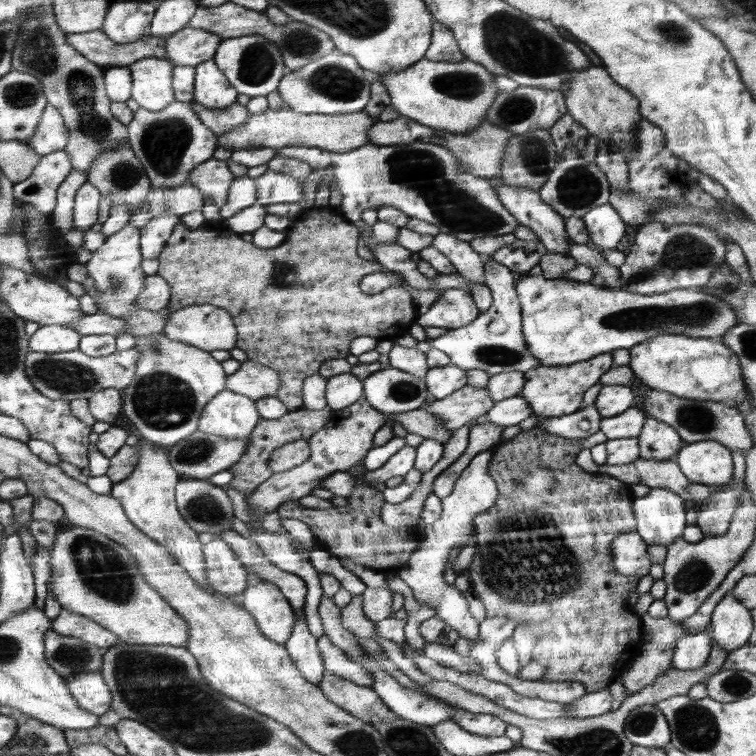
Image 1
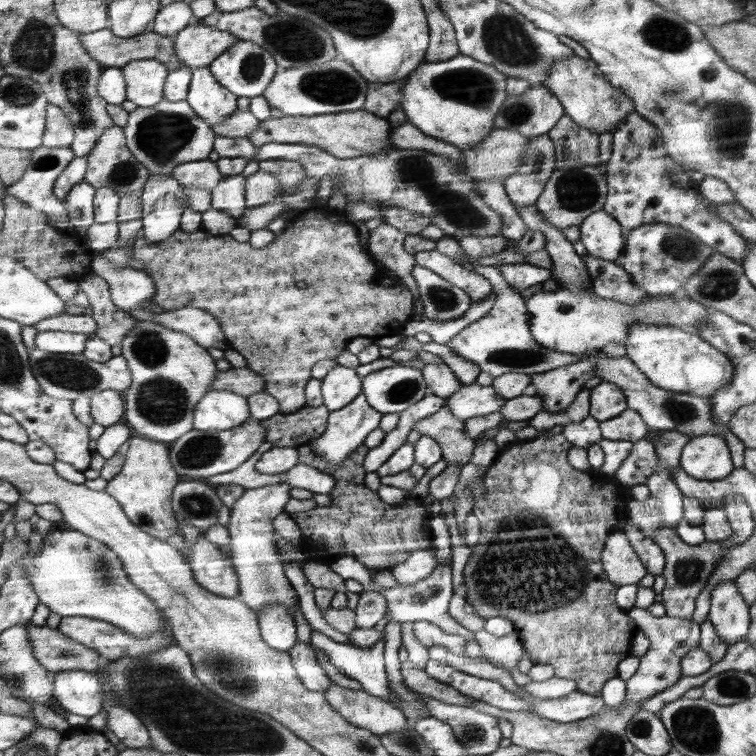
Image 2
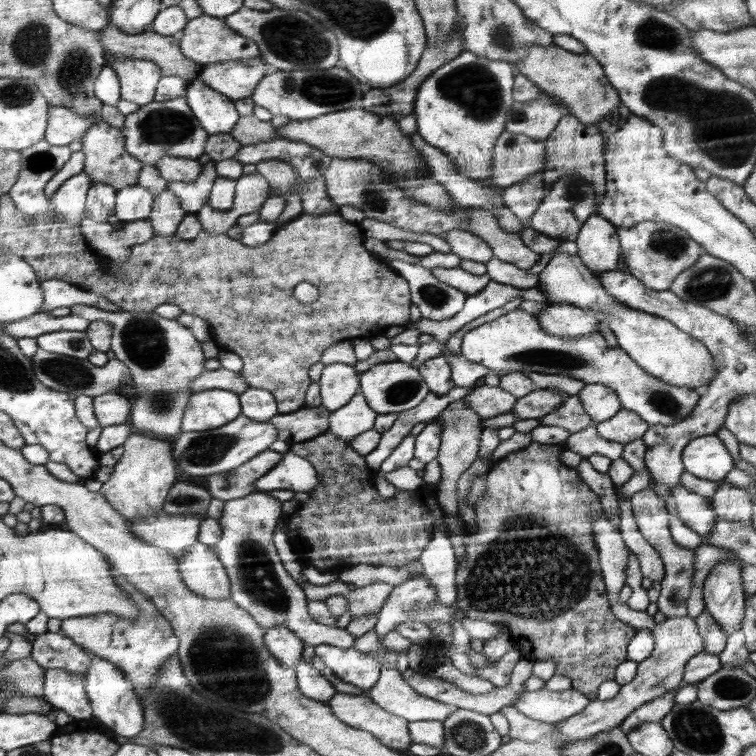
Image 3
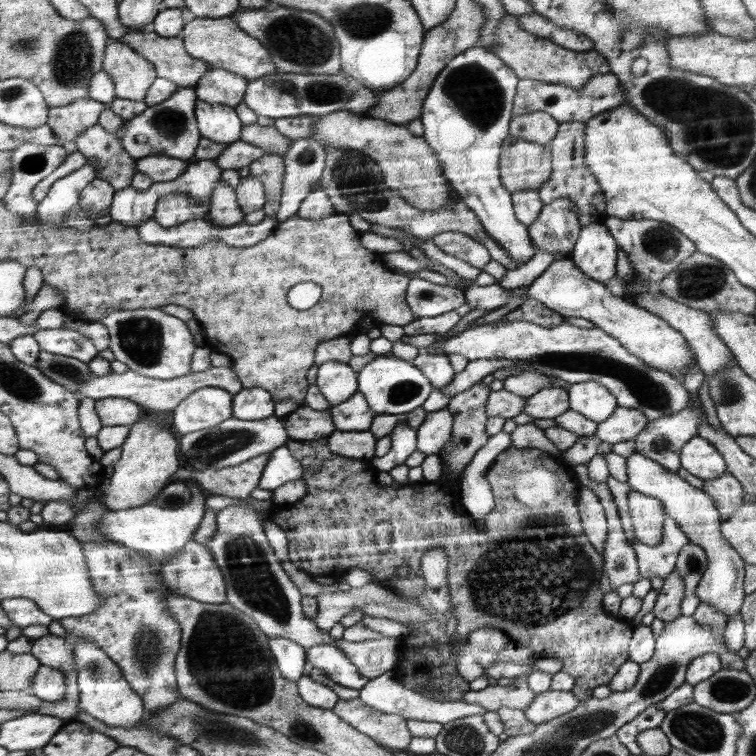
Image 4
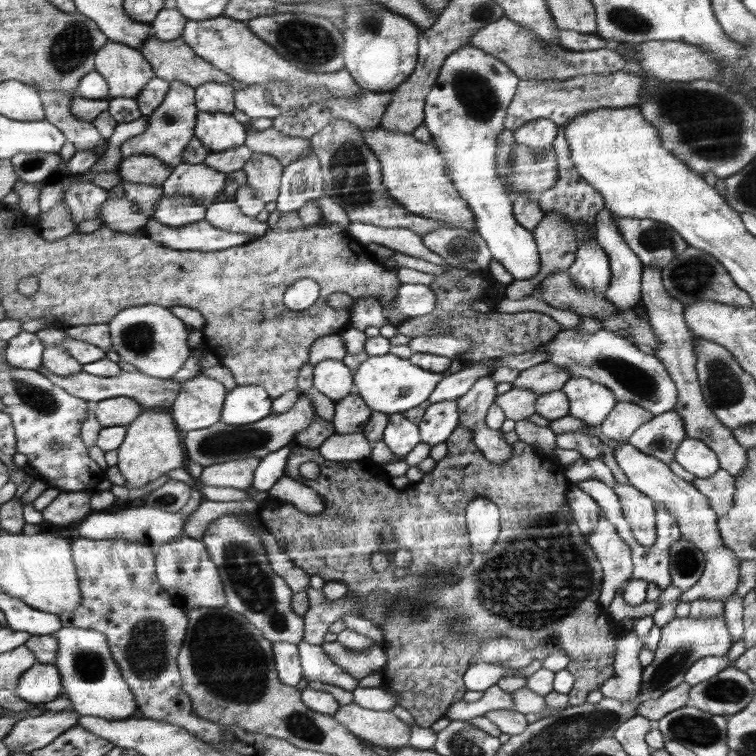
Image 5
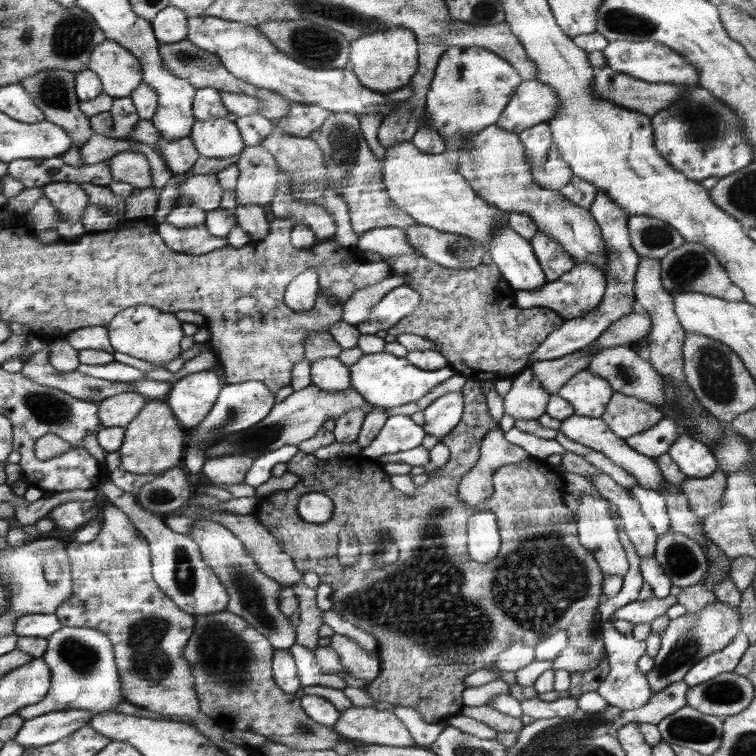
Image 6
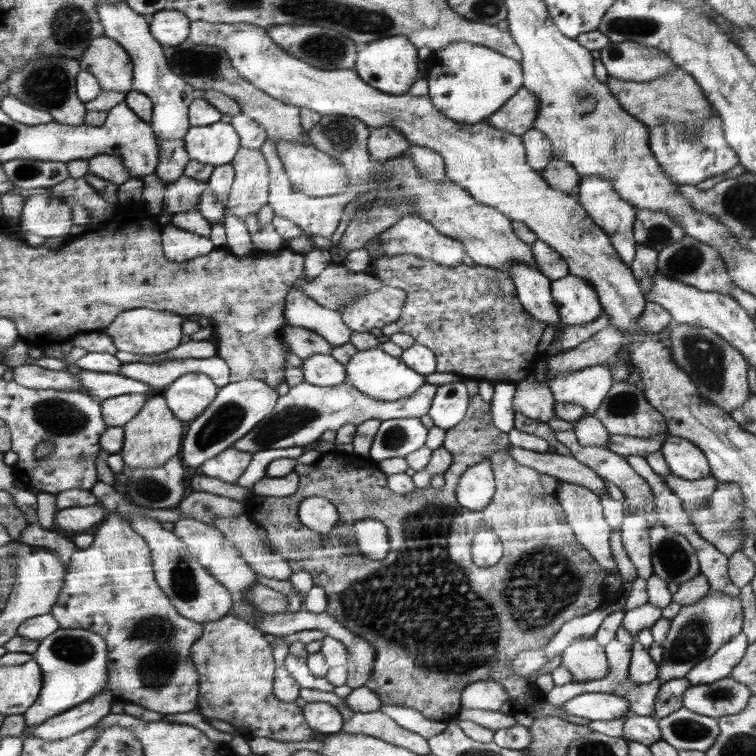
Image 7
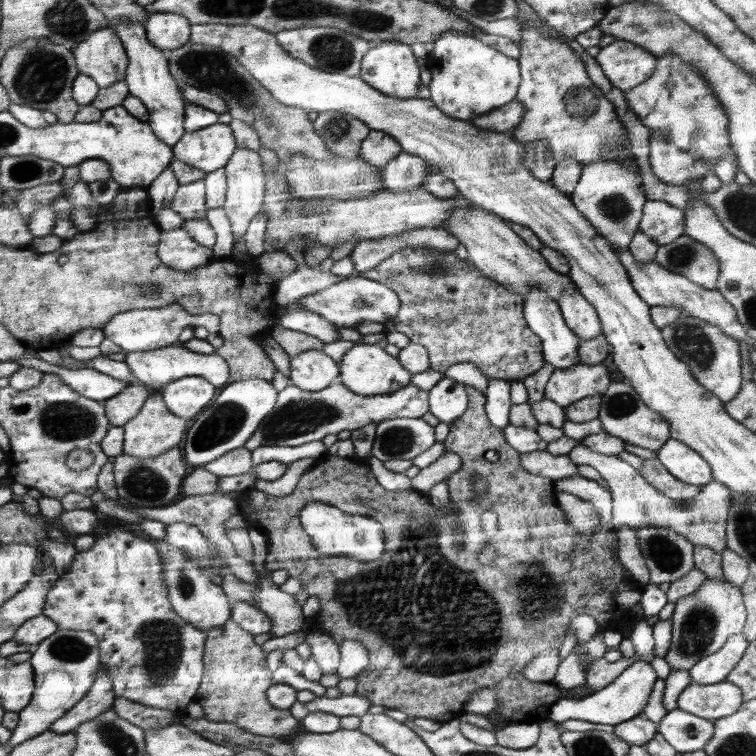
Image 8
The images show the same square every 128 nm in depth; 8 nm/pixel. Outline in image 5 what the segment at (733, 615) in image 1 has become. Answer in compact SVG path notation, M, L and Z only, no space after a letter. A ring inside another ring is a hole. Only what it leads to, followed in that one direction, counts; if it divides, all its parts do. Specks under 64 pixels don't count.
M619 441L614 448L614 457L618 466L627 474L628 483L632 484L654 501L663 502L664 508L674 516L678 523L681 538L697 545L706 559L706 568L698 582L688 591L682 591L679 601L716 600L727 602L735 596L738 584L741 584L741 561L737 553L726 546L718 528L718 512L710 507L708 497L698 491L692 483L682 479L672 471L665 461L648 456L645 452L634 448L631 444Z

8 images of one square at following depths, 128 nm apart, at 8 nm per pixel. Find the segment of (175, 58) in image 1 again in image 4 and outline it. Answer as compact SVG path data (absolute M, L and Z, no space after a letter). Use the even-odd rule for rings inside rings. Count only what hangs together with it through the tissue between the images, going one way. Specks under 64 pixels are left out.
M230 16L210 19L196 17L186 25L179 37L185 40L186 48L192 56L208 62L213 68L240 73L250 81L277 72L269 49L257 37L250 36L238 28L238 24Z

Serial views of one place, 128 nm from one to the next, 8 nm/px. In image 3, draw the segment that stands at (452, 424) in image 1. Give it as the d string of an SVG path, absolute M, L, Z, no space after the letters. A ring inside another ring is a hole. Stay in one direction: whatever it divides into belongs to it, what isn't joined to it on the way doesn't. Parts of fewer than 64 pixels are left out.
M487 384L472 387L464 396L463 402L467 408L476 412L482 419L489 419L498 414L512 412L516 396L502 390L499 386Z

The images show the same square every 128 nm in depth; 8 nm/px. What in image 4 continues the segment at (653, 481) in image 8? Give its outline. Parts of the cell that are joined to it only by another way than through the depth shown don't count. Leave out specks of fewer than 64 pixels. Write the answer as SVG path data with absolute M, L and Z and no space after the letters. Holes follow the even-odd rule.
M724 472L714 480L702 481L702 490L713 497L723 520L727 520L730 515L737 512L737 508L742 507L745 489L737 477L732 476L729 472Z

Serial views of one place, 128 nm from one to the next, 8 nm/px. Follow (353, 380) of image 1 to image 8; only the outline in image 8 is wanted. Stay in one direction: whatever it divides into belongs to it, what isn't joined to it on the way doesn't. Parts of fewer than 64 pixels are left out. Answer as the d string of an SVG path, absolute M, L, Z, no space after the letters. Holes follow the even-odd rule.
M306 350L296 356L290 355L291 384L303 389L317 391L336 382L340 376L340 363L322 350Z

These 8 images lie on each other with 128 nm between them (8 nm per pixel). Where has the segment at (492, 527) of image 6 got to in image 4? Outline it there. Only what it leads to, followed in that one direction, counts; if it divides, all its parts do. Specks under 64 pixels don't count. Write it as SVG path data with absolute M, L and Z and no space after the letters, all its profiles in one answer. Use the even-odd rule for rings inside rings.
M502 431L494 434L463 470L462 481L460 481L462 504L465 504L470 516L480 521L482 525L496 505L490 483L484 476L497 456L510 446L510 434Z

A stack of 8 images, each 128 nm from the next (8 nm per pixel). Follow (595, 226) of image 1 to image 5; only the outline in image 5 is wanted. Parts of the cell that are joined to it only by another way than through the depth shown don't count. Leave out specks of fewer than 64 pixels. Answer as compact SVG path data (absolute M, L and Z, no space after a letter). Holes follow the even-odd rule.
M595 235L586 241L577 241L576 262L567 272L584 289L607 292L612 279L611 260Z

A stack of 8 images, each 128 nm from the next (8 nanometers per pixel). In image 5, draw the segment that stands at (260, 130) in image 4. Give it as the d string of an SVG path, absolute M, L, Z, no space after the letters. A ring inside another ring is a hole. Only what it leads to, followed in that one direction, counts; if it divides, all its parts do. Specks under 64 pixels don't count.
M273 127L263 132L248 132L245 146L253 153L270 154L285 168L294 160L305 158L309 154L309 139L285 136Z

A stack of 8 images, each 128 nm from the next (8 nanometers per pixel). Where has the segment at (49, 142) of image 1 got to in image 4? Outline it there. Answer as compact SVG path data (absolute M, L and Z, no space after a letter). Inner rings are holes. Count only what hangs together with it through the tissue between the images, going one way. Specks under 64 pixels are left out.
M86 98L68 105L51 107L49 126L61 145L76 142L90 128L101 122L102 113L109 107L107 103Z

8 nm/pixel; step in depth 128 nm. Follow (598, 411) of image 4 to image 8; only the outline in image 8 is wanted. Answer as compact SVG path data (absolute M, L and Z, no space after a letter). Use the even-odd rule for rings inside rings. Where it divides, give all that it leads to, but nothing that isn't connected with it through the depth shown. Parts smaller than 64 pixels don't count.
M602 363L555 368L544 388L544 398L566 408L578 400L604 395L610 383L608 368Z

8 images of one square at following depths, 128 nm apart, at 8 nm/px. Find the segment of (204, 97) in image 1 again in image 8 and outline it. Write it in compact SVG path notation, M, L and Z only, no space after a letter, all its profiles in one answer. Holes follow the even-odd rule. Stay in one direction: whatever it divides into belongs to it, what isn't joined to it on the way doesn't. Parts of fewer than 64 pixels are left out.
M219 122L201 131L187 132L181 143L174 145L173 148L178 160L204 170L206 174L225 167L232 159L234 152L238 150L235 134L229 124L220 124Z

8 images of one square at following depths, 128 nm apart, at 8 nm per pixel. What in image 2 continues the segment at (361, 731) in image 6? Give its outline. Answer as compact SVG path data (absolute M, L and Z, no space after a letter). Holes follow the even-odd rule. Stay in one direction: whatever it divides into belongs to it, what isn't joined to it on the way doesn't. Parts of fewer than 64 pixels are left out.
M331 684L325 698L347 721L370 729L379 737L408 729L404 713L381 697L367 693L364 689L350 689Z

